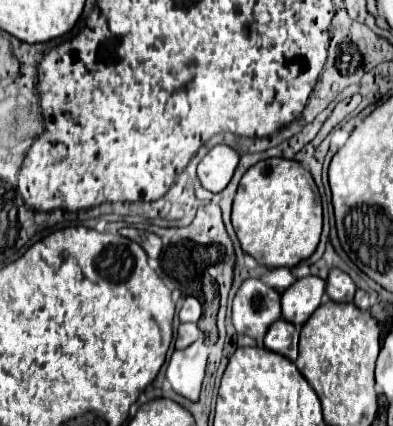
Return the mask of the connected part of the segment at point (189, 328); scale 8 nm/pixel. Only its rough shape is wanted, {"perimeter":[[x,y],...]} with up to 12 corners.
{"perimeter":[[181,323],[175,347],[189,347],[199,337],[195,323]]}

